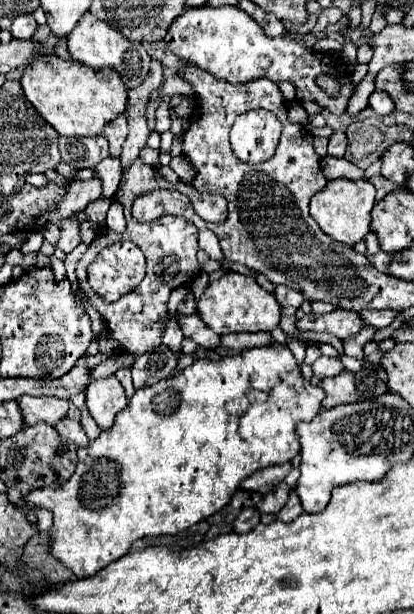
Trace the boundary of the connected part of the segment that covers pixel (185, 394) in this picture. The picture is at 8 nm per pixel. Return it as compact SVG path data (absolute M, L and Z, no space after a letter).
M267 345L267 347L245 349L243 353L239 353L235 357L225 357L221 361L209 361L207 357L195 359L195 363L191 367L183 369L173 379L167 379L167 381L161 381L153 387L135 391L135 395L129 399L129 405L123 411L117 413L115 425L107 431L101 431L101 435L95 441L89 441L87 447L77 449L77 469L71 475L71 479L61 483L61 485L53 485L53 487L45 487L45 489L33 489L29 495L25 495L27 509L45 507L45 509L53 511L55 521L53 521L53 527L49 531L51 533L51 553L53 553L53 557L57 557L63 565L71 567L75 577L89 577L91 573L103 569L111 561L123 557L135 539L149 537L149 535L175 535L183 529L189 529L191 525L199 523L201 519L221 511L231 501L231 497L239 491L239 485L249 475L253 475L255 471L265 469L269 465L281 465L281 463L291 461L301 449L301 443L299 443L299 437L297 437L297 425L311 421L315 417L315 413L319 413L323 399L325 399L323 389L319 385L307 383L301 377L301 371L295 363L295 357L293 357L293 353L289 351L287 345Z

